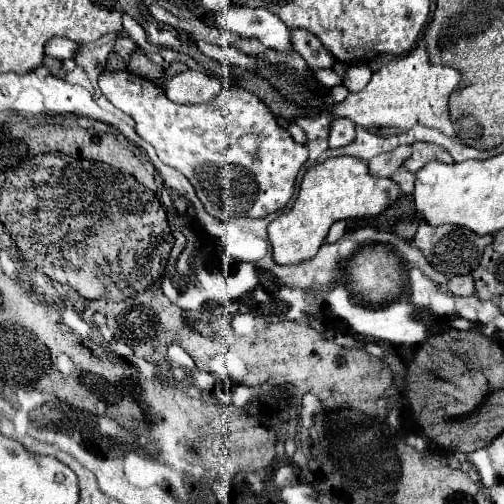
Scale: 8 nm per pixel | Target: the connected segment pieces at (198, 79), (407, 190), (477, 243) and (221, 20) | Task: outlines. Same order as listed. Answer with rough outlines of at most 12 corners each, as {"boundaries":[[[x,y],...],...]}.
{"boundaries":[[[184,70],[164,84],[180,104],[210,102],[222,90],[220,80]],[[406,168],[390,178],[400,186],[400,194],[412,194],[414,174]],[[420,222],[416,248],[448,278],[470,274],[490,234]],[[264,8],[212,14],[224,30],[294,52],[288,26]]]}

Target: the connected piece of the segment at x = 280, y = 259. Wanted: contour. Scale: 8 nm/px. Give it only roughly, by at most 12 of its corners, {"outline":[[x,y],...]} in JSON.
{"outline":[[358,158],[308,168],[268,226],[274,262],[314,258],[334,222],[396,198]]}

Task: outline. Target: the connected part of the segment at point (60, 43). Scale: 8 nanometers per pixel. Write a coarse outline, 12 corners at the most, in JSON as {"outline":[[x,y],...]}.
{"outline":[[52,38],[46,54],[58,60],[74,58],[78,45],[66,38]]}

